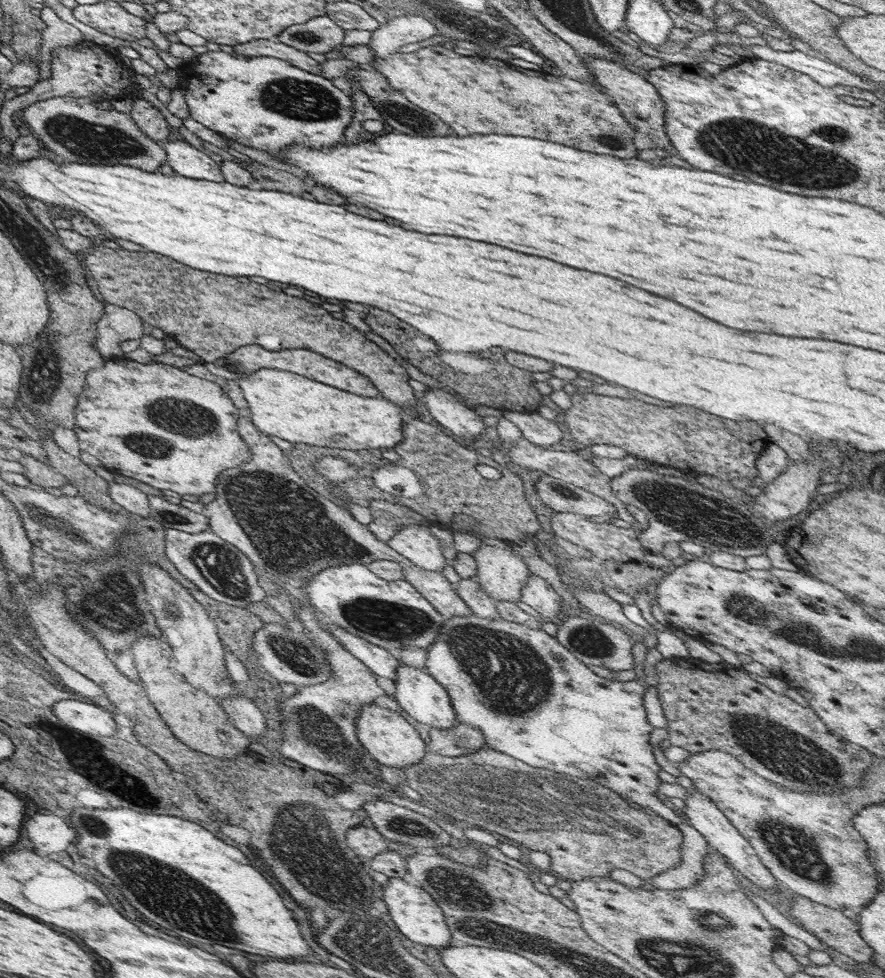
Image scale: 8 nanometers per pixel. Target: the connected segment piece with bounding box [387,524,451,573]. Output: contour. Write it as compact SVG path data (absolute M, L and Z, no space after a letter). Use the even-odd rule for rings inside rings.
M407 525L404 529L397 530L387 543L396 552L424 570L440 573L442 568L451 566L440 551L439 542L426 528L423 528L423 525Z

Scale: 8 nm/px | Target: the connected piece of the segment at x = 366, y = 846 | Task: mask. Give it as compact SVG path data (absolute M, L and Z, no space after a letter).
M359 825L350 828L345 838L347 846L364 861L388 850L385 837L375 828L365 828Z

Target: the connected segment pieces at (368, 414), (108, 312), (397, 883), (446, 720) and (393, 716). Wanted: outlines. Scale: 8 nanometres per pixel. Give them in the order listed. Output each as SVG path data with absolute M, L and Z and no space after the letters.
M261 369L239 377L237 382L248 403L246 413L251 416L252 423L269 436L278 436L293 444L304 442L340 450L384 450L402 441L403 410L380 396L364 398L277 369Z
M105 303L104 314L97 322L93 348L107 359L122 357L120 344L144 336L144 321L126 307Z
M390 877L388 882L388 886L383 888L382 898L386 902L391 922L394 922L398 933L416 944L433 946L436 949L450 947L450 942L453 941L452 932L444 919L442 909L432 896L424 888L412 886L400 878Z
M400 662L396 670L396 680L394 680L394 696L410 716L420 723L428 724L431 728L444 728L444 730L454 728L454 724L458 721L458 716L452 708L453 701L450 701L448 693L426 670Z
M374 703L360 708L360 716L356 718L356 736L370 756L384 766L402 769L415 766L429 751L420 733L400 713Z

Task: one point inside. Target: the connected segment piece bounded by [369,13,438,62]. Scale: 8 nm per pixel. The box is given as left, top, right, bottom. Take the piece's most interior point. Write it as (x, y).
(387, 39)

